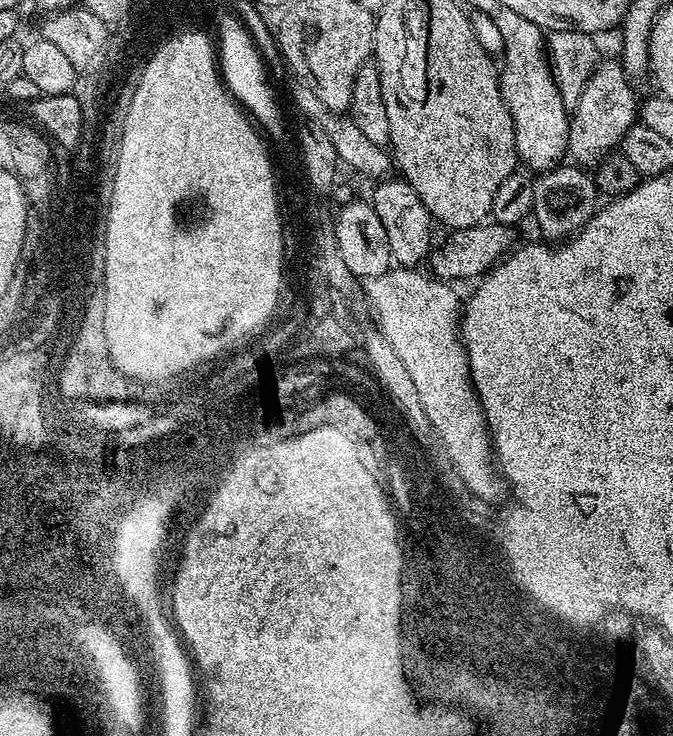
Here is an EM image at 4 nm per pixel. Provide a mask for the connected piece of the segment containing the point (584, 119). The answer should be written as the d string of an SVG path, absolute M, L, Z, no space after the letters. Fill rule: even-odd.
M619 59L607 60L596 65L590 82L586 82L586 90L582 90L582 98L578 98L578 106L570 112L567 155L573 165L599 164L609 152L621 147L623 136L638 120L638 100L636 104L633 81Z

